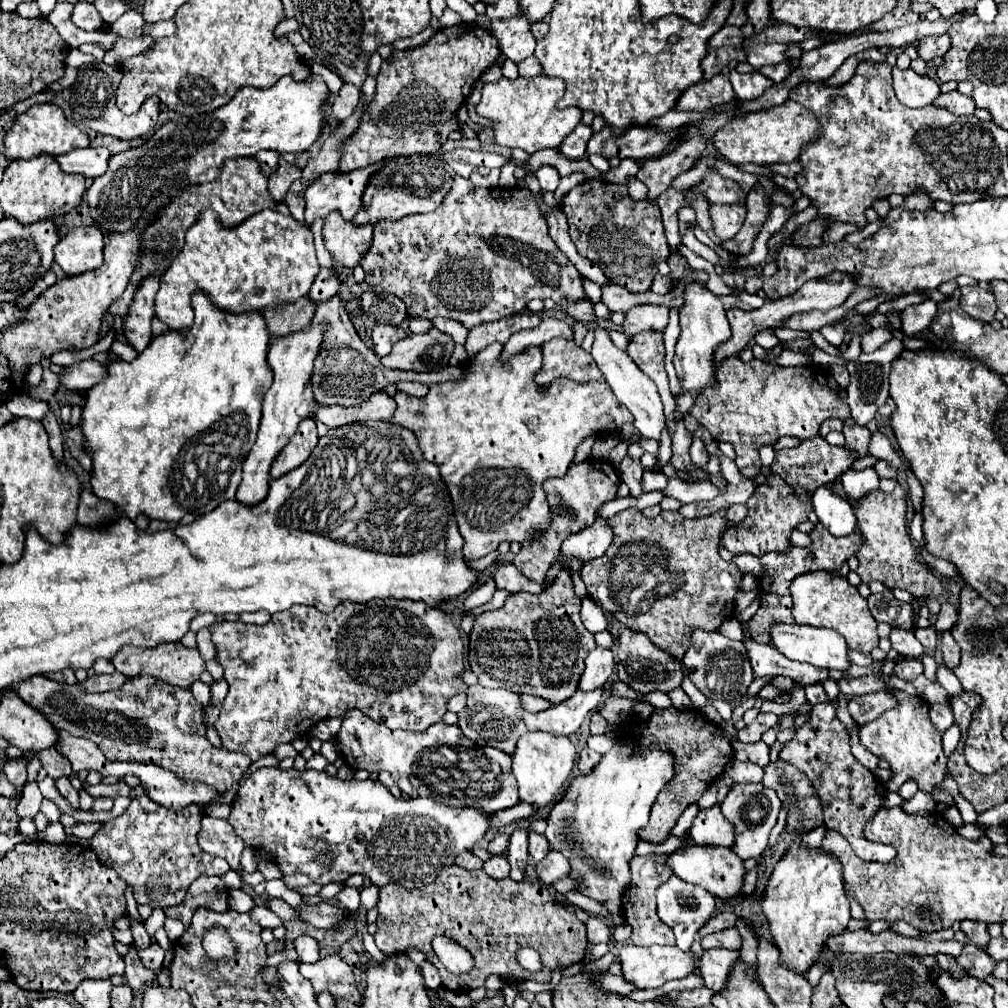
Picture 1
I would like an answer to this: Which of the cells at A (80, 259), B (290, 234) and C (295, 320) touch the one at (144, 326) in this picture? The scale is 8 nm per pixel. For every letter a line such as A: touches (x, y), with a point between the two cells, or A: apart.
A: apart
B: touches (155, 295)
C: apart

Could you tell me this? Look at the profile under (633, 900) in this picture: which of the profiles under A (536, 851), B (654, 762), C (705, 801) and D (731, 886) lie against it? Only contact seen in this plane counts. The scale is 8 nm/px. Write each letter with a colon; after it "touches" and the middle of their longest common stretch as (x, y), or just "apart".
A: apart
B: touches (630, 877)
C: apart
D: touches (668, 865)

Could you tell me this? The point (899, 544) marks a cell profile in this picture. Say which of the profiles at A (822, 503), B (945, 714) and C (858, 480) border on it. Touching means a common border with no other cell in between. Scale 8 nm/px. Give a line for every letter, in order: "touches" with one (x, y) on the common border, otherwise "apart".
A: touches (854, 515)
B: apart
C: touches (865, 494)

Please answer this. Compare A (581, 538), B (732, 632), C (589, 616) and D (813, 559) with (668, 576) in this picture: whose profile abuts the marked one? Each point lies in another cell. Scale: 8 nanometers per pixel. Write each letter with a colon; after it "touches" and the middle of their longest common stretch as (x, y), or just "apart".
A: touches (608, 545)
B: touches (725, 620)
C: touches (597, 603)
D: touches (737, 567)

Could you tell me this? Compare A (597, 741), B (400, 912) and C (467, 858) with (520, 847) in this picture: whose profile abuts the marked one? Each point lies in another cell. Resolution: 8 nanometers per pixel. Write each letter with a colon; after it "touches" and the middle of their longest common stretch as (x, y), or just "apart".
A: apart
B: touches (515, 880)
C: apart

